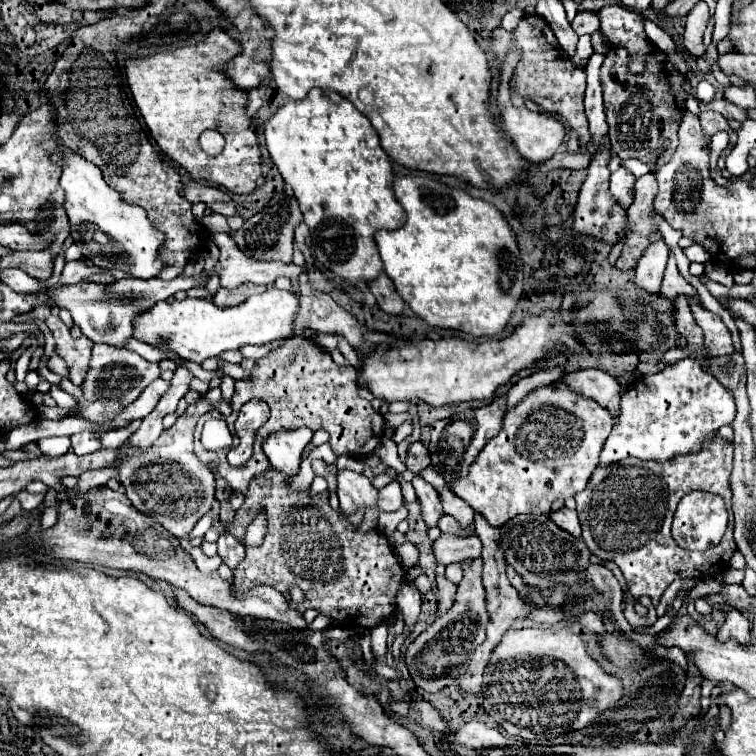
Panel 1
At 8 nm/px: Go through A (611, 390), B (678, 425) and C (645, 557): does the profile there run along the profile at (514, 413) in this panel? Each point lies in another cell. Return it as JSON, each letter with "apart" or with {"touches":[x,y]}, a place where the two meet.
{"A":{"touches":[589,397]},"B":{"touches":[604,443]},"C":{"touches":[587,482]}}

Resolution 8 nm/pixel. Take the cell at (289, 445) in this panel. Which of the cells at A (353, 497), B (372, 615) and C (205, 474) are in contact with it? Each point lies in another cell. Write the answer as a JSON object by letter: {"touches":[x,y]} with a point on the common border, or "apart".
{"A":"apart","B":{"touches":[282,470]},"C":"apart"}

